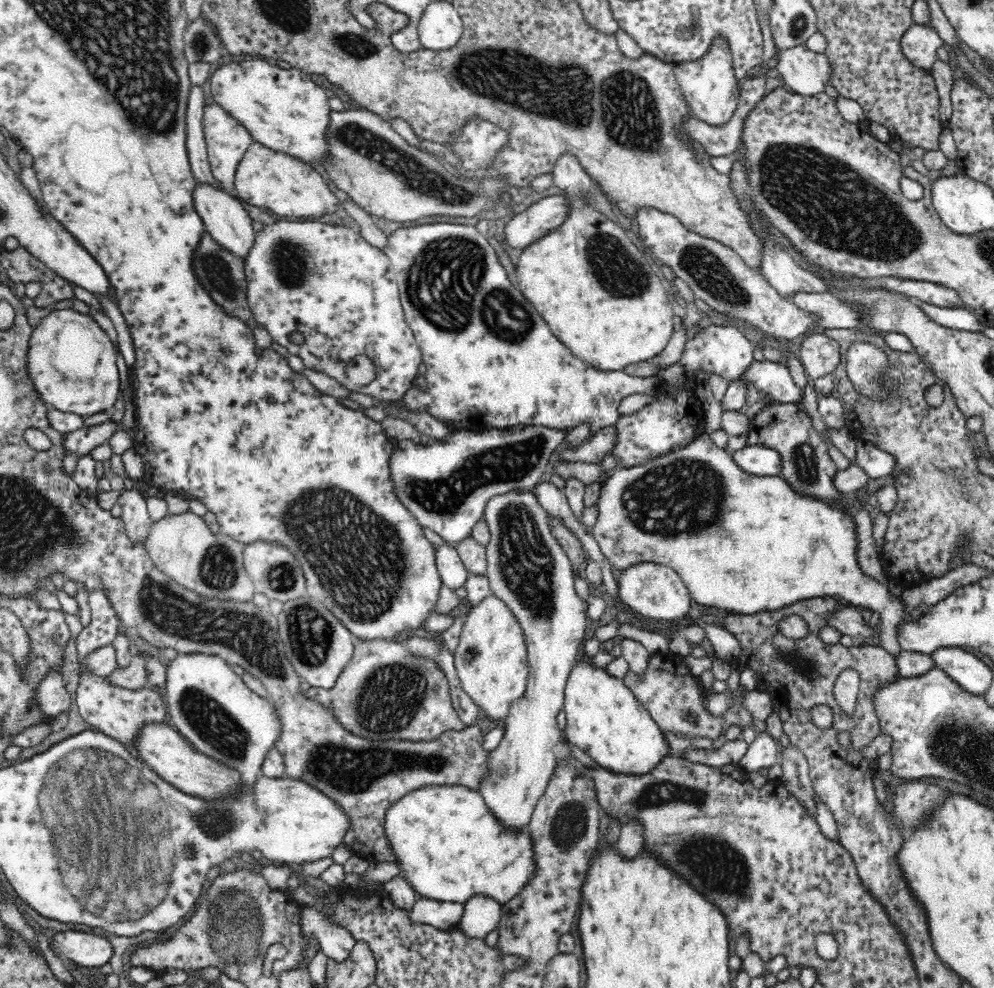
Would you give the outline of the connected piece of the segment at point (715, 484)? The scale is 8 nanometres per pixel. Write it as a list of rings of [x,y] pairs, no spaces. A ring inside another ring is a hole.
[[[705,432],[686,447],[649,460],[643,465],[623,469],[615,468],[612,476],[601,486],[597,505],[600,509],[600,515],[592,528],[592,534],[597,540],[602,554],[619,570],[624,570],[628,566],[636,564],[636,562],[654,562],[669,566],[682,576],[681,580],[687,586],[689,596],[698,604],[712,606],[713,610],[722,608],[722,610],[738,615],[755,615],[761,612],[785,609],[787,606],[796,605],[813,598],[839,596],[843,602],[856,608],[866,607],[871,611],[880,612],[883,624],[878,626],[880,632],[878,643],[881,648],[889,651],[895,658],[904,652],[897,637],[898,622],[901,617],[900,600],[896,601],[893,597],[889,597],[887,587],[884,584],[877,584],[874,577],[866,575],[858,565],[858,541],[854,516],[849,514],[837,501],[822,500],[821,498],[814,498],[814,496],[806,498],[804,494],[790,486],[790,483],[783,476],[756,476],[744,472],[736,464],[733,456],[730,456],[726,450],[719,448],[712,441],[711,436]],[[690,484],[696,484],[696,488],[694,490],[684,490],[684,488],[690,488]]]

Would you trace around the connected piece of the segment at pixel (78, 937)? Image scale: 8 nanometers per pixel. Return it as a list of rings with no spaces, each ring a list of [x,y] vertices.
[[[68,930],[56,934],[51,945],[81,967],[100,967],[112,958],[112,944],[96,934]]]

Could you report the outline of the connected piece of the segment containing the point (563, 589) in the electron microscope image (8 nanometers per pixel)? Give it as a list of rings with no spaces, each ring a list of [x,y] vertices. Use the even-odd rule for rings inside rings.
[[[510,491],[503,495],[498,495],[493,499],[488,501],[484,514],[484,521],[486,525],[489,526],[491,539],[490,542],[485,546],[487,554],[487,577],[489,580],[489,587],[491,588],[492,594],[496,595],[496,598],[504,602],[504,605],[512,611],[514,618],[518,621],[518,624],[522,627],[522,632],[524,633],[524,638],[526,641],[527,648],[527,661],[528,661],[528,678],[526,684],[526,690],[524,694],[514,701],[510,706],[510,710],[506,715],[506,718],[499,723],[502,726],[502,740],[500,744],[494,748],[494,750],[488,751],[488,758],[486,758],[486,767],[488,767],[488,774],[484,774],[478,782],[478,788],[488,805],[488,808],[496,815],[496,818],[501,820],[502,824],[505,824],[508,828],[522,828],[529,824],[532,814],[534,812],[535,806],[538,802],[538,798],[544,794],[546,790],[546,784],[548,784],[554,768],[556,768],[556,762],[558,758],[559,749],[563,745],[563,739],[560,737],[562,730],[558,727],[557,716],[563,709],[564,700],[564,688],[568,674],[572,670],[572,666],[576,664],[576,658],[578,658],[578,650],[580,650],[580,644],[584,640],[584,630],[586,630],[586,603],[578,596],[575,589],[575,574],[573,571],[573,566],[570,564],[570,559],[566,555],[565,550],[562,549],[560,543],[554,539],[552,536],[552,531],[550,531],[549,525],[549,514],[544,508],[538,503],[536,496],[532,492],[528,491]]]

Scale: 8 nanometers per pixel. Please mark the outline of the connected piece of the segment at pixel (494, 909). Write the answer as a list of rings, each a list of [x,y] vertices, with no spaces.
[[[474,896],[464,903],[462,920],[458,927],[468,937],[485,938],[501,920],[502,905],[484,896]]]

